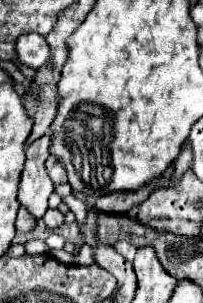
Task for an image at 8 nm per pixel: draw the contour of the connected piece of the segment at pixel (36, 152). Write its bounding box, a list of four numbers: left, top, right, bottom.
[18,135,54,221]

